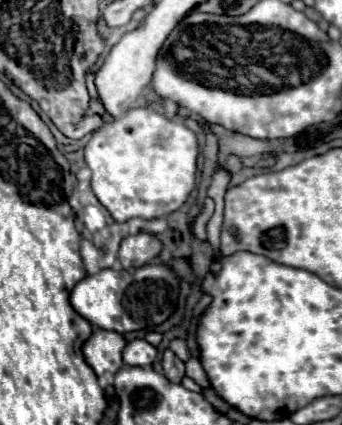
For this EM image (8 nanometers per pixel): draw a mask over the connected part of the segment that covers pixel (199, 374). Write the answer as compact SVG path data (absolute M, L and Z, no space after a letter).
M194 357L186 363L186 375L188 375L188 377L192 377L200 387L204 387L204 389L208 389L208 387L210 387L210 379L208 379L206 371L202 369L200 361L198 361L198 359L194 359Z

